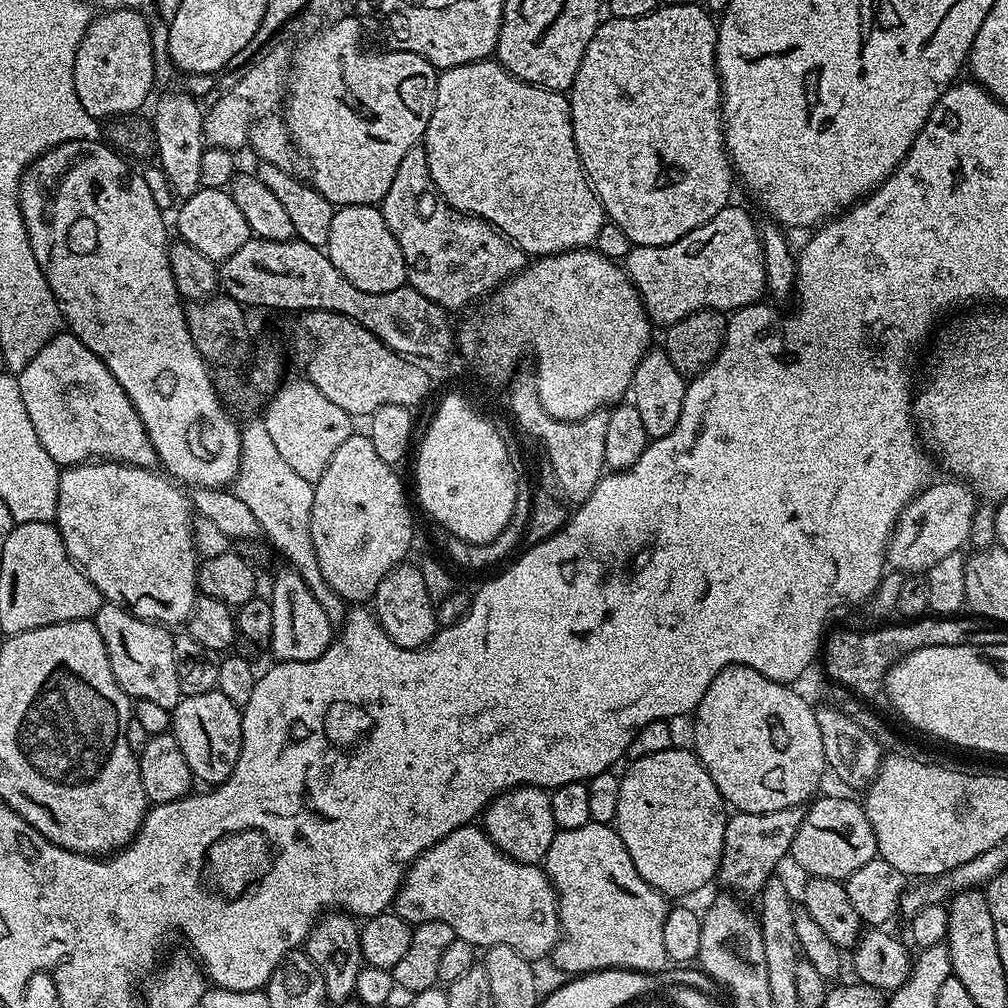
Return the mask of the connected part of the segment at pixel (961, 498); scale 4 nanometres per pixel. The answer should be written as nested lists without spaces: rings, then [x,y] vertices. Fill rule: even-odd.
[[[947,478],[941,484],[929,483],[928,487],[917,492],[916,497],[902,510],[902,514],[896,523],[896,529],[892,531],[892,538],[888,546],[887,563],[892,564],[900,571],[900,574],[924,574],[934,566],[946,554],[954,554],[961,551],[969,543],[976,522],[976,510],[978,497],[967,484],[956,478]]]

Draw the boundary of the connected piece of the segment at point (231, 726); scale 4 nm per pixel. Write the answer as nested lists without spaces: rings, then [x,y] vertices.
[[[213,690],[206,694],[194,694],[181,699],[177,708],[171,709],[172,727],[178,746],[182,746],[182,754],[186,754],[186,762],[190,766],[193,777],[197,781],[205,780],[205,785],[215,786],[230,778],[234,766],[238,762],[238,754],[242,746],[241,709],[226,694]]]

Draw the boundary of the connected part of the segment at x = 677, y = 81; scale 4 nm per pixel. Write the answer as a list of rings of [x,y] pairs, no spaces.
[[[668,4],[658,6],[650,14],[646,14],[642,18],[608,18],[601,23],[599,30],[594,34],[594,38],[590,38],[590,46],[586,46],[586,54],[582,54],[582,62],[578,66],[578,74],[574,74],[574,82],[568,96],[568,105],[572,111],[572,129],[574,130],[574,142],[576,149],[580,155],[580,161],[584,167],[584,172],[588,176],[588,181],[592,183],[592,189],[596,191],[596,196],[602,202],[605,217],[611,223],[618,225],[626,238],[630,238],[630,242],[634,246],[666,246],[670,242],[678,242],[678,238],[682,238],[686,234],[690,234],[690,230],[694,230],[698,226],[702,226],[706,222],[710,222],[710,218],[714,218],[714,214],[718,214],[718,210],[729,207],[732,196],[732,180],[734,184],[734,169],[728,158],[728,149],[724,146],[724,114],[722,111],[722,101],[720,98],[720,75],[716,73],[716,30],[718,24],[710,15],[707,7],[696,4]]]

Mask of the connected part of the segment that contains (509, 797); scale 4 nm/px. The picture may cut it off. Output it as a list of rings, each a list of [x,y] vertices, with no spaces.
[[[525,786],[523,788],[511,788],[497,796],[482,813],[482,827],[488,833],[489,840],[498,850],[502,850],[510,858],[514,858],[523,864],[540,864],[544,856],[550,850],[550,842],[557,834],[557,826],[554,822],[554,810],[550,810],[551,795],[543,788]]]

